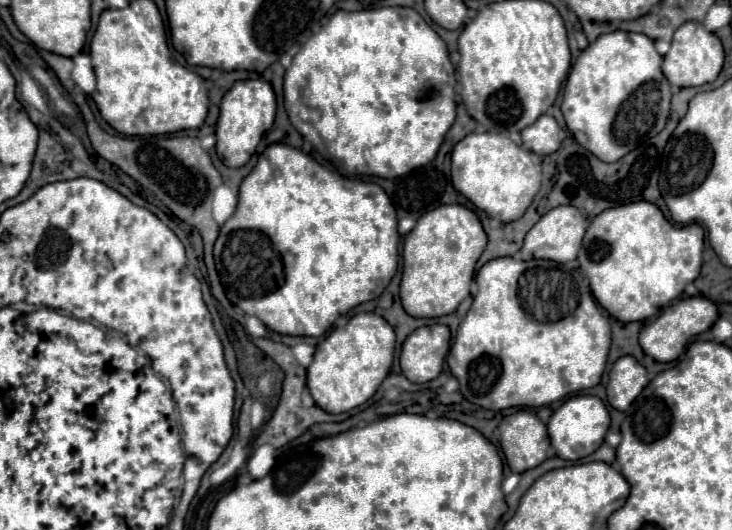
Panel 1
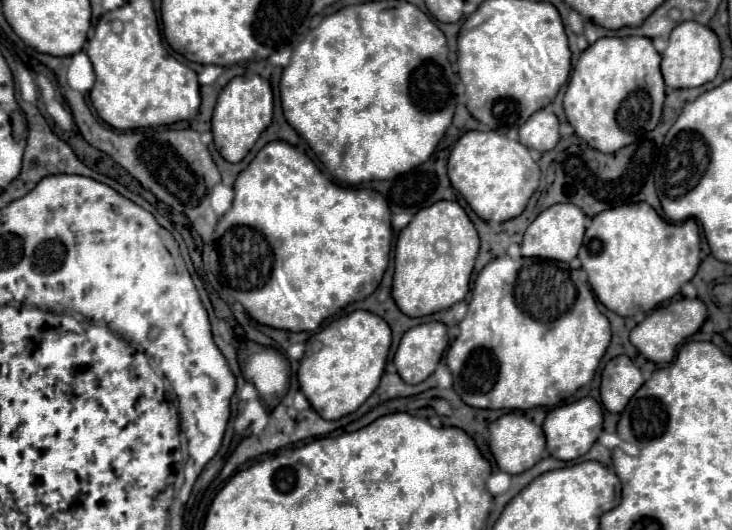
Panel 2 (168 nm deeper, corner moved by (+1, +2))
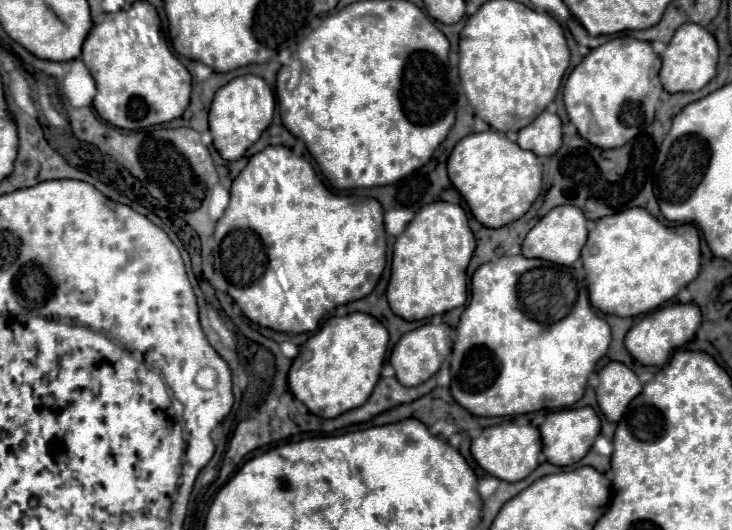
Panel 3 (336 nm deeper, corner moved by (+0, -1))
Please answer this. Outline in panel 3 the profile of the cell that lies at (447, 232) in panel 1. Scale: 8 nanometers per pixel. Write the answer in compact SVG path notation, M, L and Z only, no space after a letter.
M442 200L426 204L394 242L392 274L386 290L392 312L414 322L464 306L468 298L466 268L474 248L474 234L468 226L466 212L458 204Z

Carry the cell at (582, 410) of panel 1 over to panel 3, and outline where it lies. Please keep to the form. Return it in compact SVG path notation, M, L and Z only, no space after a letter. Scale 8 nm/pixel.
M590 406L554 410L554 412L546 414L546 418L540 426L540 434L542 434L542 444L544 444L542 450L548 458L548 462L552 462L556 466L570 466L570 464L576 464L580 458L584 458L586 452L590 450L592 442L600 434L600 420L598 420L594 408L590 408Z

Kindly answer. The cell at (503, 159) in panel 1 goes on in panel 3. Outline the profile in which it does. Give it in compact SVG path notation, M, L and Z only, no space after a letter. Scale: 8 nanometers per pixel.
M494 130L462 138L448 158L448 176L468 202L474 218L486 228L502 228L522 218L542 190L542 166L538 156L522 150L516 142Z

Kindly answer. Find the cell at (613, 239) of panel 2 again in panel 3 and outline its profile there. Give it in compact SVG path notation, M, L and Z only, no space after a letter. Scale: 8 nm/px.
M630 208L596 220L582 262L590 302L604 314L638 316L656 310L690 284L700 271L700 235L694 224L664 226L648 210Z

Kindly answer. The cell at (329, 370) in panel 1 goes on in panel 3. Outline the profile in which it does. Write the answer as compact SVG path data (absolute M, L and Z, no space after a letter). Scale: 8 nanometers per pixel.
M364 312L342 318L330 316L322 328L300 346L300 354L288 370L288 388L312 414L336 418L368 400L380 378L386 346L388 330L374 316Z

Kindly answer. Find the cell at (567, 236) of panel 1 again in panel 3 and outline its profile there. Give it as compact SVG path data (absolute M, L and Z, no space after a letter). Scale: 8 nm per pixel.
M556 206L550 210L524 238L522 254L526 258L542 258L554 264L572 266L580 258L580 250L586 242L586 216L578 206Z

